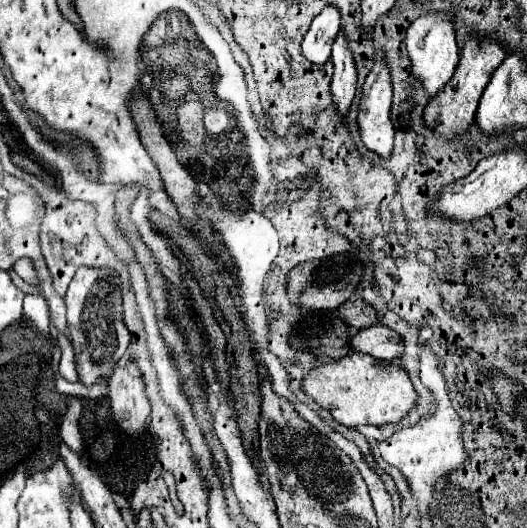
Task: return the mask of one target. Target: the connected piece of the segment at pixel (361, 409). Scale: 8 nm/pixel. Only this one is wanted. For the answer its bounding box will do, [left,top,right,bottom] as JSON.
[301,353,415,427]

